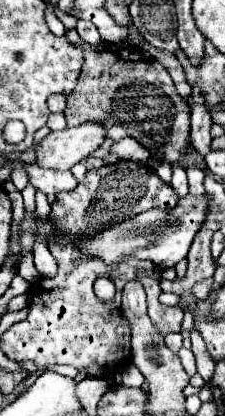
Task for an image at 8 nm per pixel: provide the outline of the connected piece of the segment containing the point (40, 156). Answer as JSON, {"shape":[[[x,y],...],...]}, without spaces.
{"shape":[[[82,123],[62,131],[50,131],[40,143],[34,143],[36,165],[48,169],[70,169],[104,141],[104,129],[98,123]]]}

